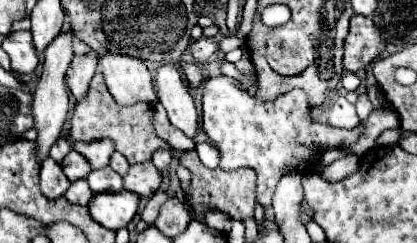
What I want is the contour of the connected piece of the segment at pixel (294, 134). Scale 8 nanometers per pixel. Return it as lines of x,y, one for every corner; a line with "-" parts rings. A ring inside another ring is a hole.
227,76
209,78
203,86
203,132
219,150
219,168
225,172
239,168
255,170
257,202
263,208
271,208
275,186
285,174
311,174
325,150
347,148
363,134
363,126
341,130
315,122
311,118
307,94
301,88
277,96
273,108
259,108
257,102
259,100
249,96
237,80

